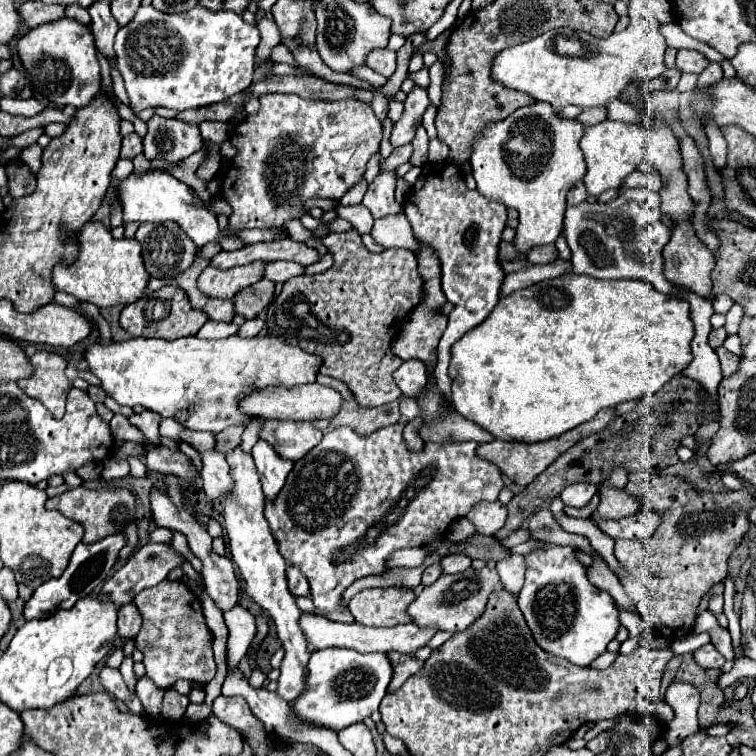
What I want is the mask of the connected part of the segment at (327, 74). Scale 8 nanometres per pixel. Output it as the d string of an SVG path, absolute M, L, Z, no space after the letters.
M299 46L299 48L292 52L292 55L300 66L310 69L318 77L322 77L335 84L346 84L365 90L375 90L374 86L347 73L333 72L324 64L314 48Z

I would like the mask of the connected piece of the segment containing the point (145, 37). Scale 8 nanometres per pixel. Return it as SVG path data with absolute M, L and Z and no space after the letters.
M153 6L139 8L135 18L119 28L115 38L117 68L125 80L125 88L131 100L131 110L141 112L145 108L161 106L171 110L191 110L209 104L223 102L237 92L243 92L253 82L253 54L259 44L257 26L247 24L235 12L211 12L201 6L183 14L163 14Z

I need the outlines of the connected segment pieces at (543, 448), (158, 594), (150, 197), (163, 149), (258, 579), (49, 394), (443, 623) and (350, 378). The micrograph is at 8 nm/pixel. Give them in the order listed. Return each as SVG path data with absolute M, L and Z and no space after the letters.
M613 408L601 410L599 414L595 414L595 418L591 418L591 422L583 422L583 426L575 426L575 430L569 430L567 434L561 434L559 438L551 438L551 442L535 442L535 444L527 444L527 442L503 442L503 440L493 440L493 442L485 442L479 444L477 448L477 456L493 462L509 480L513 480L519 486L527 486L529 482L533 482L549 464L553 464L565 450L569 450L575 442L579 442L583 436L593 434L603 430L603 426L607 426L609 422L615 420Z
M163 580L149 590L141 590L133 602L143 618L143 626L135 636L135 646L145 656L143 664L147 668L147 678L159 688L171 688L181 678L199 684L211 682L217 672L211 648L213 632L205 622L197 594L179 580L175 584Z
M155 170L143 176L129 174L125 180L119 182L119 200L123 206L123 220L125 222L167 222L173 220L185 230L185 234L193 240L197 250L201 250L207 242L213 242L221 236L221 230L217 226L215 214L197 204L195 196L189 192L189 188L175 180L171 174Z
M153 116L147 122L147 136L143 140L143 154L147 160L181 162L201 148L203 140L197 126L161 116Z
M241 448L233 450L226 456L231 468L231 478L234 480L234 489L228 494L225 502L223 518L225 520L225 532L229 538L229 552L233 564L239 568L241 582L245 594L259 604L275 622L277 636L283 642L285 658L281 662L281 676L279 676L279 688L277 694L285 698L287 702L297 700L305 690L305 676L307 676L307 640L299 628L299 616L301 610L297 608L295 598L287 590L287 578L285 568L287 562L277 550L277 542L271 534L271 528L263 516L265 498L261 490L261 482L255 470L255 462L249 454L241 452Z
M39 350L35 356L31 356L31 364L35 368L35 374L29 380L19 380L19 388L27 396L43 402L43 406L47 406L55 418L63 418L65 400L71 390L71 384L65 376L65 358Z
M487 566L481 570L469 568L459 574L443 574L437 578L437 582L423 588L423 592L417 596L407 612L419 626L439 626L439 630L461 632L467 630L485 612L487 598L497 588L501 588L499 574L497 570L489 570Z
M357 230L343 234L331 232L327 238L321 238L321 242L333 254L335 264L323 274L287 280L281 294L267 308L267 330L271 336L281 336L289 344L297 344L307 352L319 354L323 358L321 374L343 380L361 406L381 406L393 402L401 396L401 390L395 386L391 374L403 360L391 352L391 340L397 336L399 322L403 324L403 318L419 304L419 290L423 282L415 264L417 256L405 248L389 248L381 254L373 254L363 246Z

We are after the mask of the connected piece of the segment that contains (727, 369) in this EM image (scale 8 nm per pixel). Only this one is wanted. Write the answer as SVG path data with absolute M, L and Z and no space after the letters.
M719 346L715 352L717 352L719 362L721 362L721 372L723 372L723 378L729 378L731 374L735 374L735 372L737 372L737 368L739 368L741 356L731 354L725 346Z

